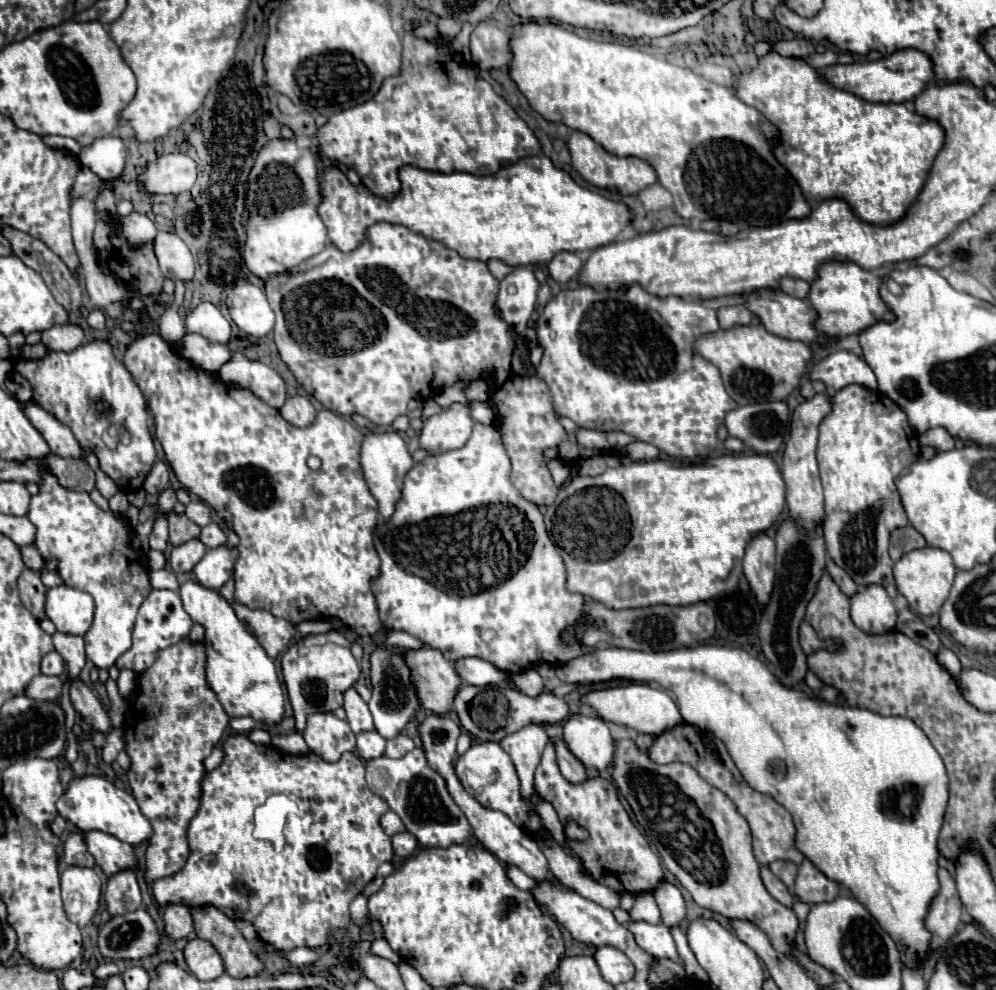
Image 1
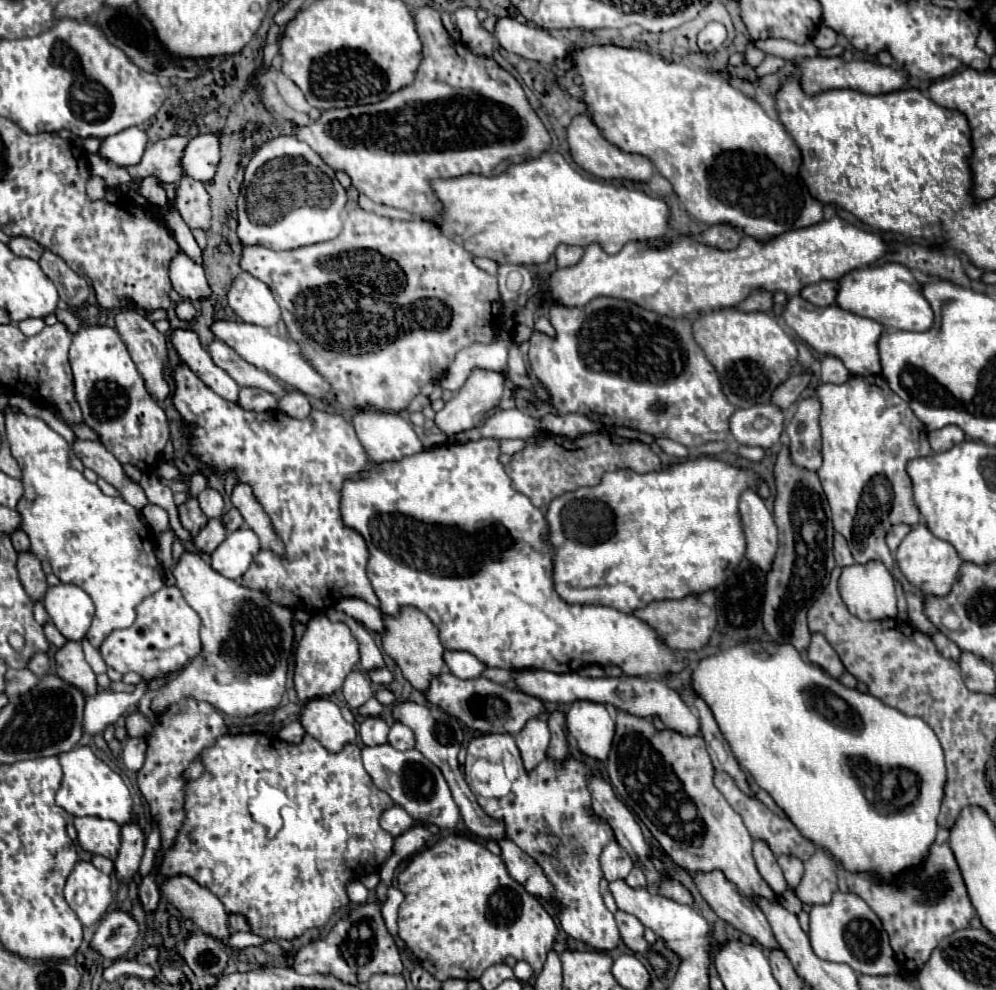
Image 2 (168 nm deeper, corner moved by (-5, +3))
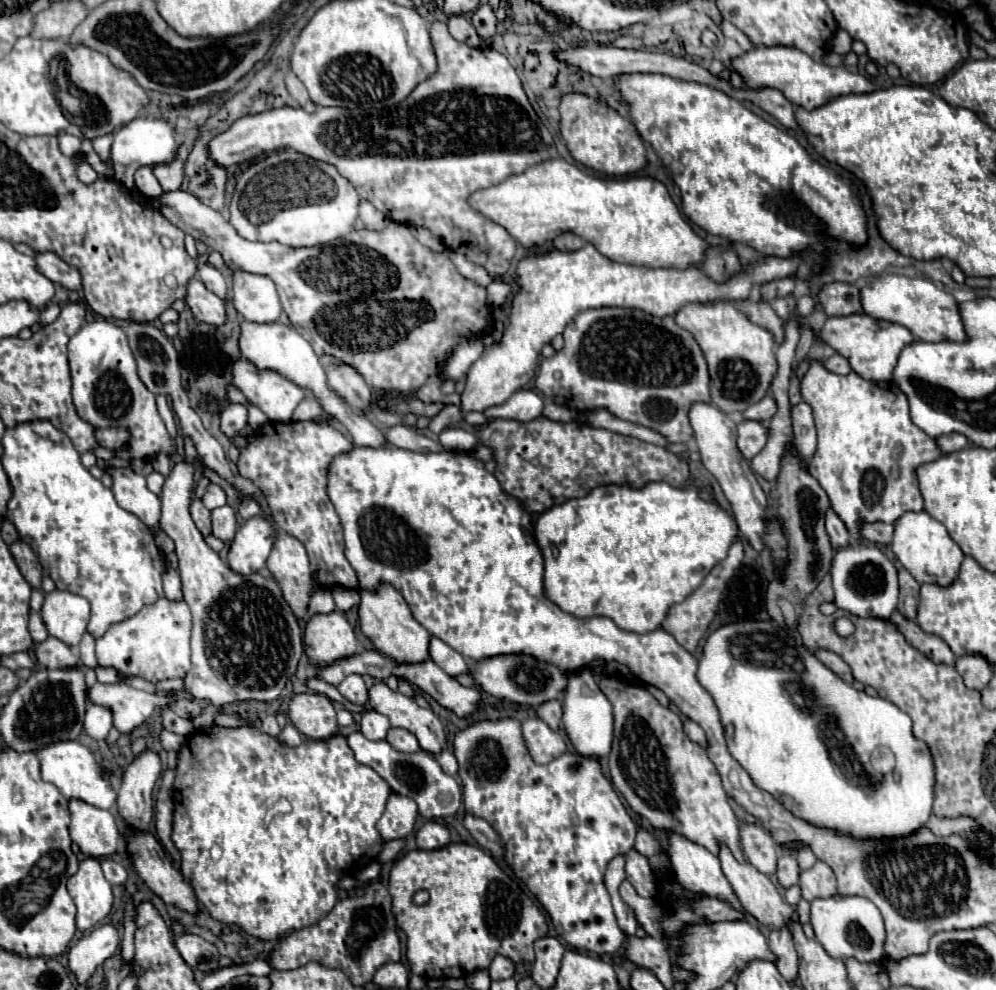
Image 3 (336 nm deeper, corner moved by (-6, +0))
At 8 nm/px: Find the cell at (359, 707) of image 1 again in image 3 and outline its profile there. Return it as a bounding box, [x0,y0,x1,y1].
[337,674,369,704]

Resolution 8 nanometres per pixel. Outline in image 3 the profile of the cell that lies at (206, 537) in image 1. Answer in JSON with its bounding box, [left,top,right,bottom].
[237,498,261,520]

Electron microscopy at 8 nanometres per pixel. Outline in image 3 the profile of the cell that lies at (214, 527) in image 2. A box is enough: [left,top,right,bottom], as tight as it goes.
[211,506,237,544]

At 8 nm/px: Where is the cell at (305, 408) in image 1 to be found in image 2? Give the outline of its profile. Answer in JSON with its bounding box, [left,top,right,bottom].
[278,391,310,419]

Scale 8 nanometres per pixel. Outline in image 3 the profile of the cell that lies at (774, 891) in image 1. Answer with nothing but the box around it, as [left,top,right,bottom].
[741,824,777,876]

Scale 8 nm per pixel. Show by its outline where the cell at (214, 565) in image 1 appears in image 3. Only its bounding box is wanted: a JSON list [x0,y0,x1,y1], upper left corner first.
[227,516,275,576]

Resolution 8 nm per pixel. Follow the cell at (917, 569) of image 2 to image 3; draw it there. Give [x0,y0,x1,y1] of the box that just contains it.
[891,512,965,586]

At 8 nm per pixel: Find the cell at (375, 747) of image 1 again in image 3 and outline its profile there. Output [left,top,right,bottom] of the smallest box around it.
[361,710,391,740]

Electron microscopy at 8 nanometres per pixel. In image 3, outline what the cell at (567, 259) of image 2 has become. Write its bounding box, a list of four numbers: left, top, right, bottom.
[553,234,585,252]

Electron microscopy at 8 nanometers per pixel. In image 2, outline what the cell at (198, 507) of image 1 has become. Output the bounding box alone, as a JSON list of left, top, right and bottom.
[198,487,224,517]

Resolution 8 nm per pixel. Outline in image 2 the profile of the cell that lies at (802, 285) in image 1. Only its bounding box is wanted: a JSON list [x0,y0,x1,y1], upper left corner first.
[802,281,840,307]

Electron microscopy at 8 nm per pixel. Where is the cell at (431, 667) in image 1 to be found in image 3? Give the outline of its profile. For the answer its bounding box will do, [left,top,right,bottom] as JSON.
[359,584,429,664]

